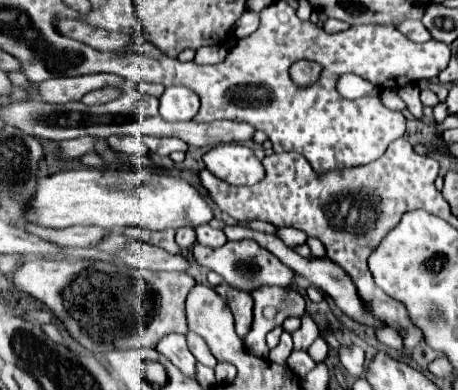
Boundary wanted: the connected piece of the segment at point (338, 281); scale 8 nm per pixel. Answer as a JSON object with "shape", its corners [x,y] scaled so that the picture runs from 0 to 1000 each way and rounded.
{"shape":[[[493,577],[485,592],[489,592],[489,603],[493,603],[502,618],[520,618],[520,613],[555,613],[555,618],[563,618],[572,633],[581,633],[585,644],[603,654],[618,677],[642,690],[648,703],[668,710],[681,731],[690,731],[694,741],[703,741],[712,756],[721,756],[721,762],[729,767],[729,777],[734,777],[755,808],[764,808],[769,818],[777,818],[782,828],[808,833],[808,838],[821,838],[821,844],[843,838],[843,828],[825,828],[825,818],[817,818],[817,808],[808,808],[808,797],[799,797],[799,777],[790,777],[790,762],[782,756],[777,731],[769,726],[764,705],[760,705],[747,685],[738,685],[738,674],[729,674],[725,664],[716,664],[716,659],[677,659],[677,664],[668,664],[668,659],[659,659],[642,638],[624,633],[624,628],[616,623],[616,613],[607,613],[603,603],[572,597],[572,592],[555,592],[555,587],[533,582],[533,577]]]}

